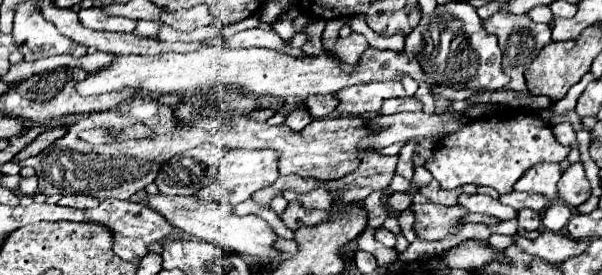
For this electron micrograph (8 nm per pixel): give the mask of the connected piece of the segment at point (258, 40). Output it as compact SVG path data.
M245 30L235 34L233 38L227 38L223 42L225 48L251 48L251 46L259 46L259 48L273 48L285 54L293 54L293 56L303 56L301 48L287 48L285 42L281 40L281 36L277 32L263 32L263 30Z

